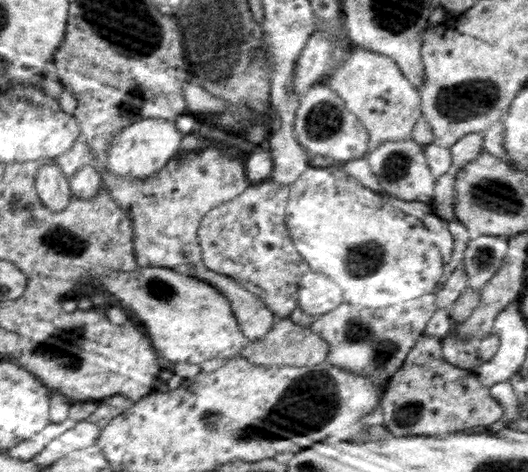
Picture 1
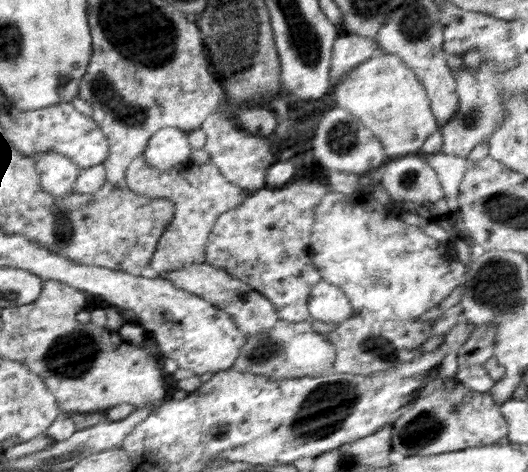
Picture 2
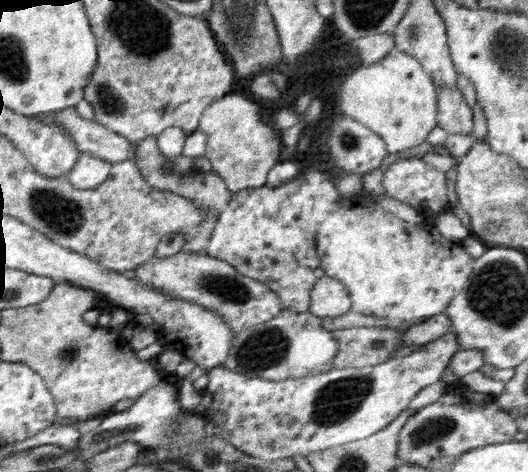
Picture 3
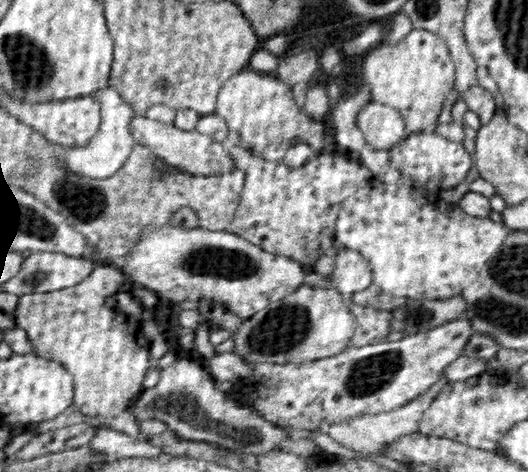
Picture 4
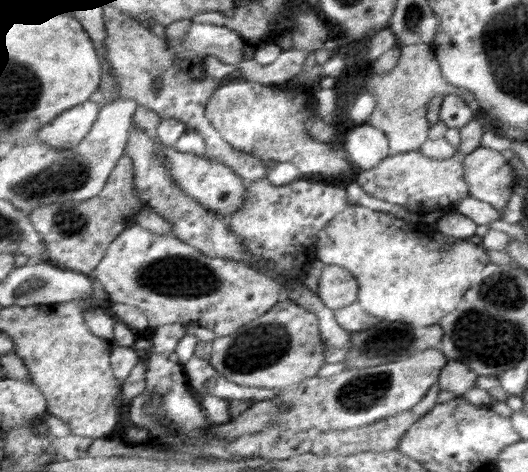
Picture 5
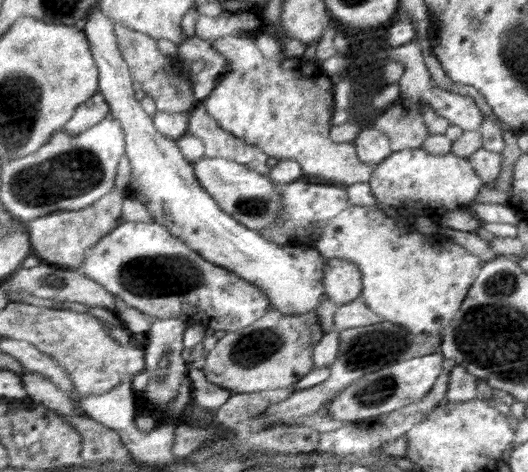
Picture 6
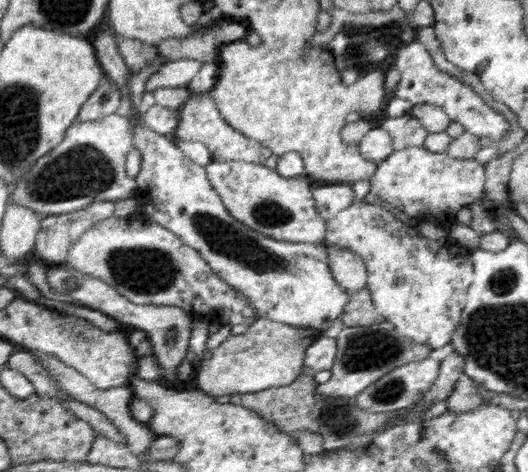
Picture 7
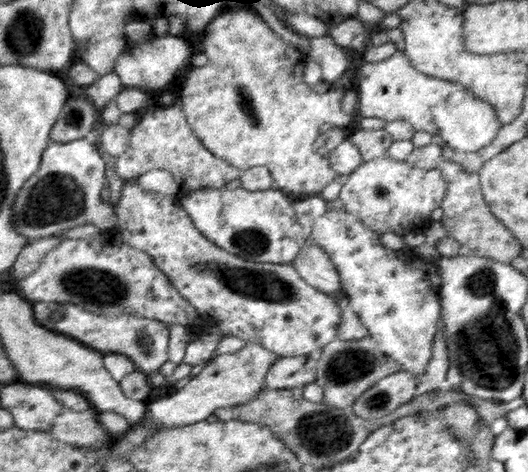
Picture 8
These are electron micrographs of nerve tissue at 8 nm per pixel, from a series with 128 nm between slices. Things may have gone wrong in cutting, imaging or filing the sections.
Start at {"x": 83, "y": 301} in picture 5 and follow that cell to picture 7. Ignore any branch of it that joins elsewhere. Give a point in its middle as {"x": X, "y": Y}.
{"x": 105, "y": 360}

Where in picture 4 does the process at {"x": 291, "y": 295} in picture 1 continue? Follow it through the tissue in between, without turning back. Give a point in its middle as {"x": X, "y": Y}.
{"x": 291, "y": 213}

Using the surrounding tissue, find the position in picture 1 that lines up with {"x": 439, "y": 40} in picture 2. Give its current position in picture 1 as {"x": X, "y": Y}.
{"x": 424, "y": 23}

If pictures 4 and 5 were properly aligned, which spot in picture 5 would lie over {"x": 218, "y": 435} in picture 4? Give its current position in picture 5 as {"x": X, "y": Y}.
{"x": 195, "y": 453}

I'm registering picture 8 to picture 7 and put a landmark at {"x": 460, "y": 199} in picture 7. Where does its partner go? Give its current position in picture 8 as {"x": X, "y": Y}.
{"x": 427, "y": 207}

